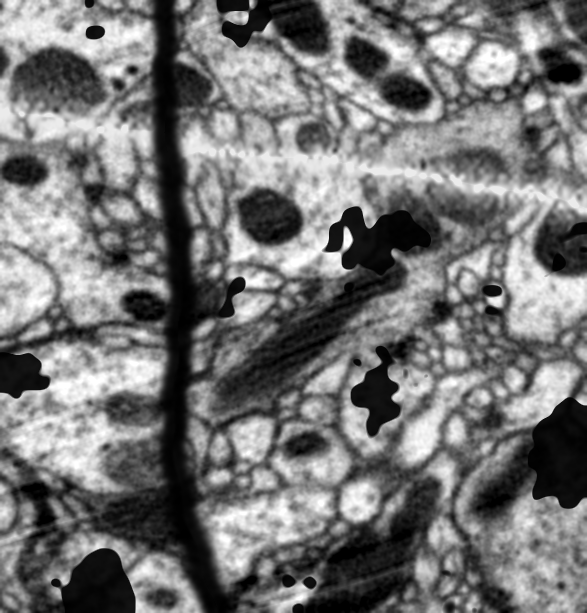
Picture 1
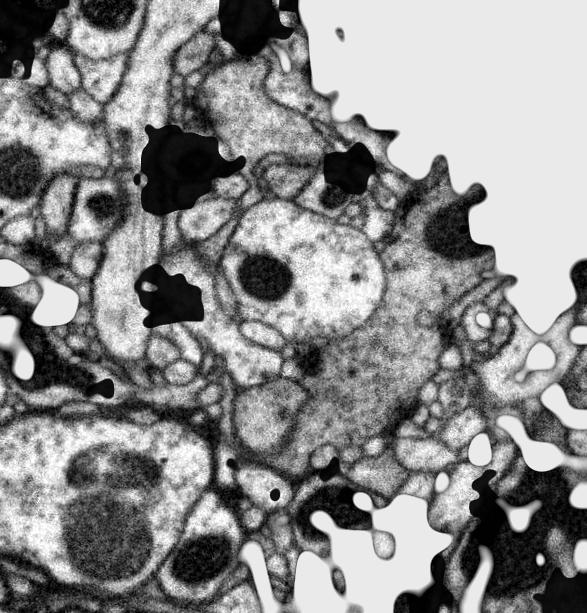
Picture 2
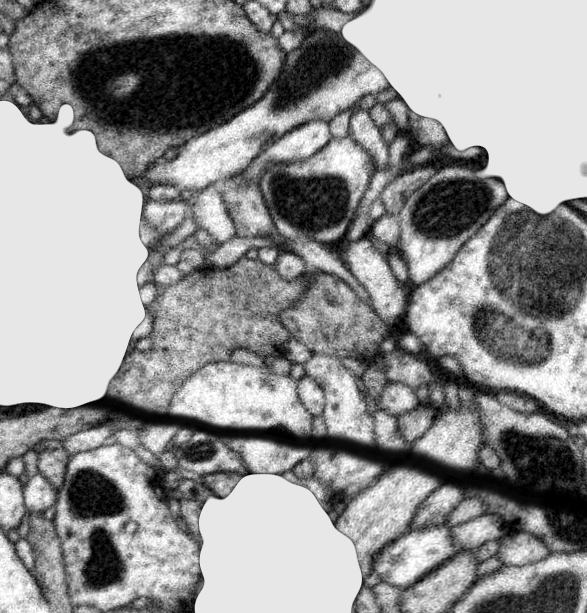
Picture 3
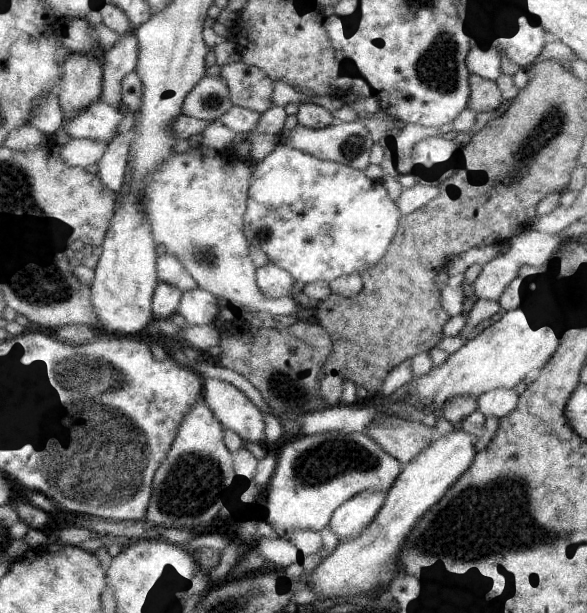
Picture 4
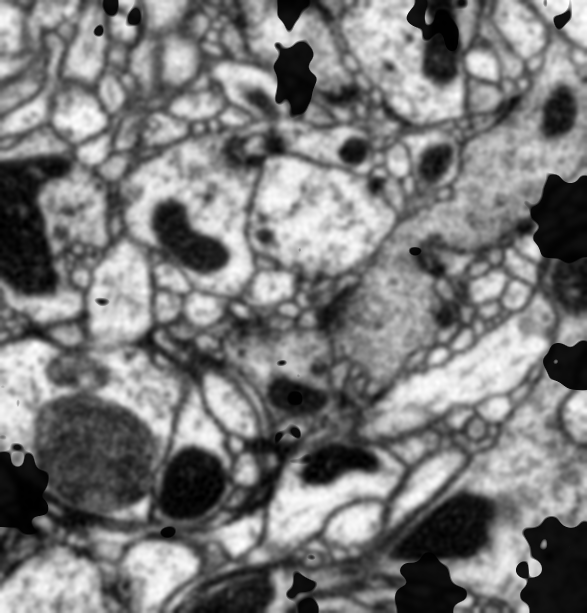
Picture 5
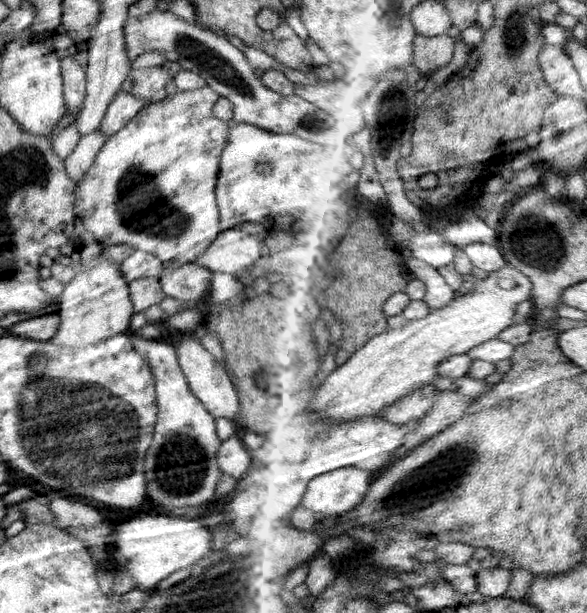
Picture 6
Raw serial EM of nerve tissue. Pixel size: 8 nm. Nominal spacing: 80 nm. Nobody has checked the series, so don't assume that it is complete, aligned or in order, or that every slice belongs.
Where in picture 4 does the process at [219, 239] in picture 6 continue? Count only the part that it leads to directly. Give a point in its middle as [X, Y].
[273, 280]

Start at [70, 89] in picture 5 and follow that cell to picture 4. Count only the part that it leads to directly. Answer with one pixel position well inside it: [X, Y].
[100, 122]

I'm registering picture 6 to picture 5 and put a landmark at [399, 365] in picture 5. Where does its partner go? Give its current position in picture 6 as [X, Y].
[370, 321]

